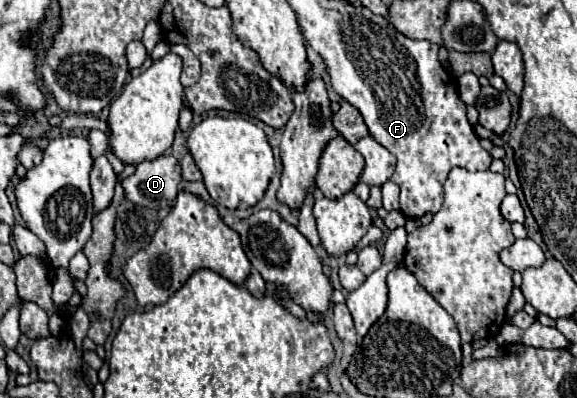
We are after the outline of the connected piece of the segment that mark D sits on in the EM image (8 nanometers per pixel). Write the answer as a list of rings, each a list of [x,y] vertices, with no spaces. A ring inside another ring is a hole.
[[[161,155],[155,161],[143,161],[137,171],[123,179],[125,195],[143,207],[171,207],[181,183],[181,165],[173,155]]]

